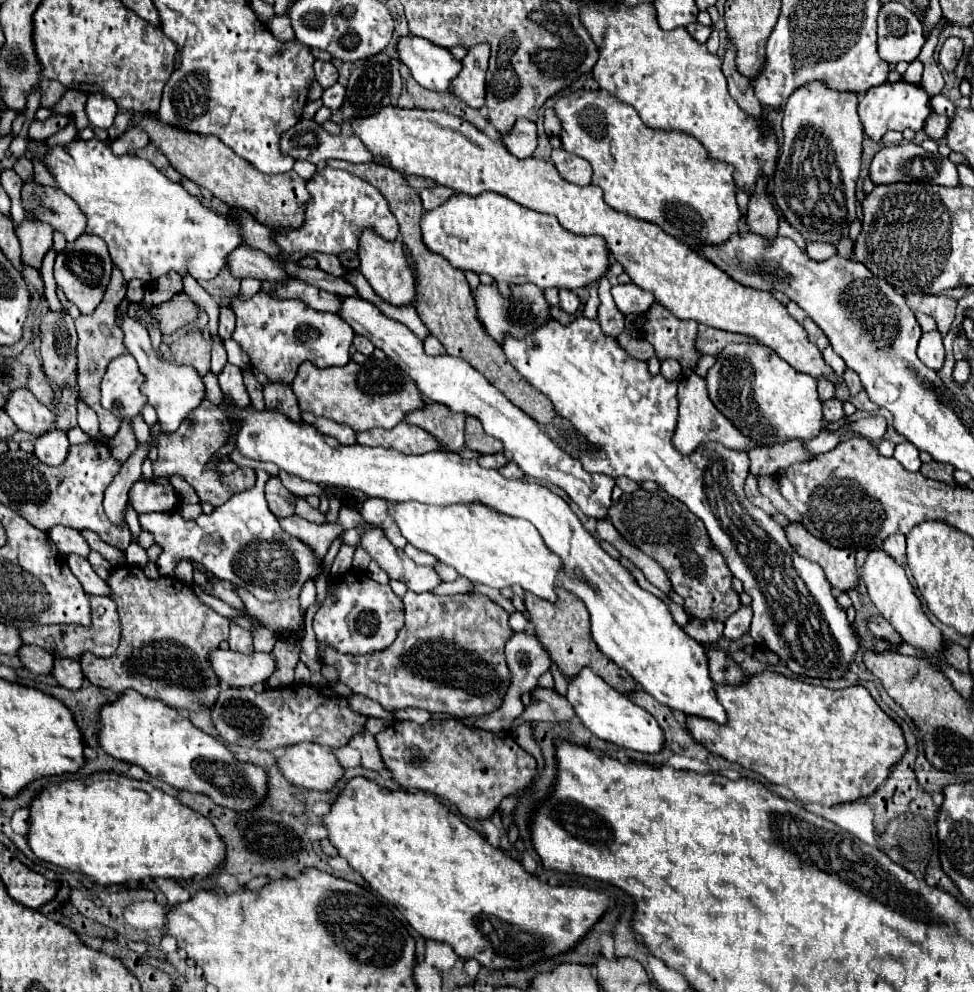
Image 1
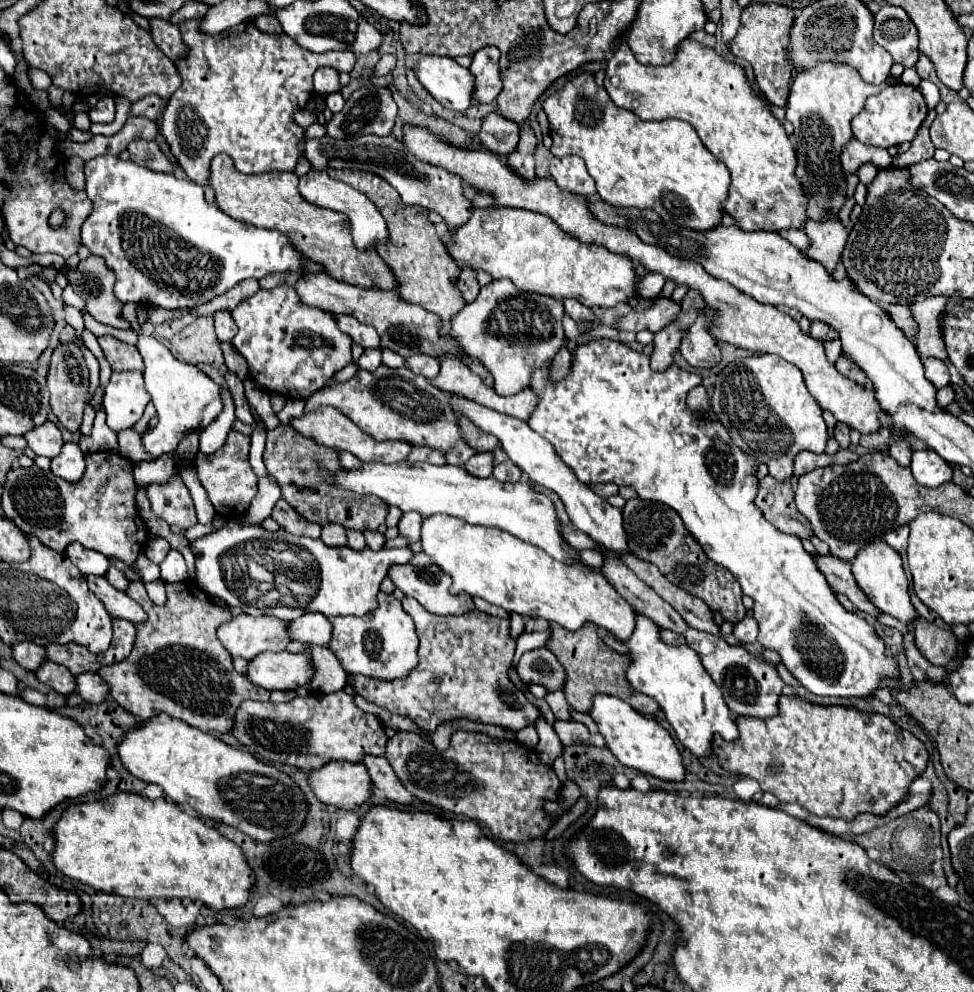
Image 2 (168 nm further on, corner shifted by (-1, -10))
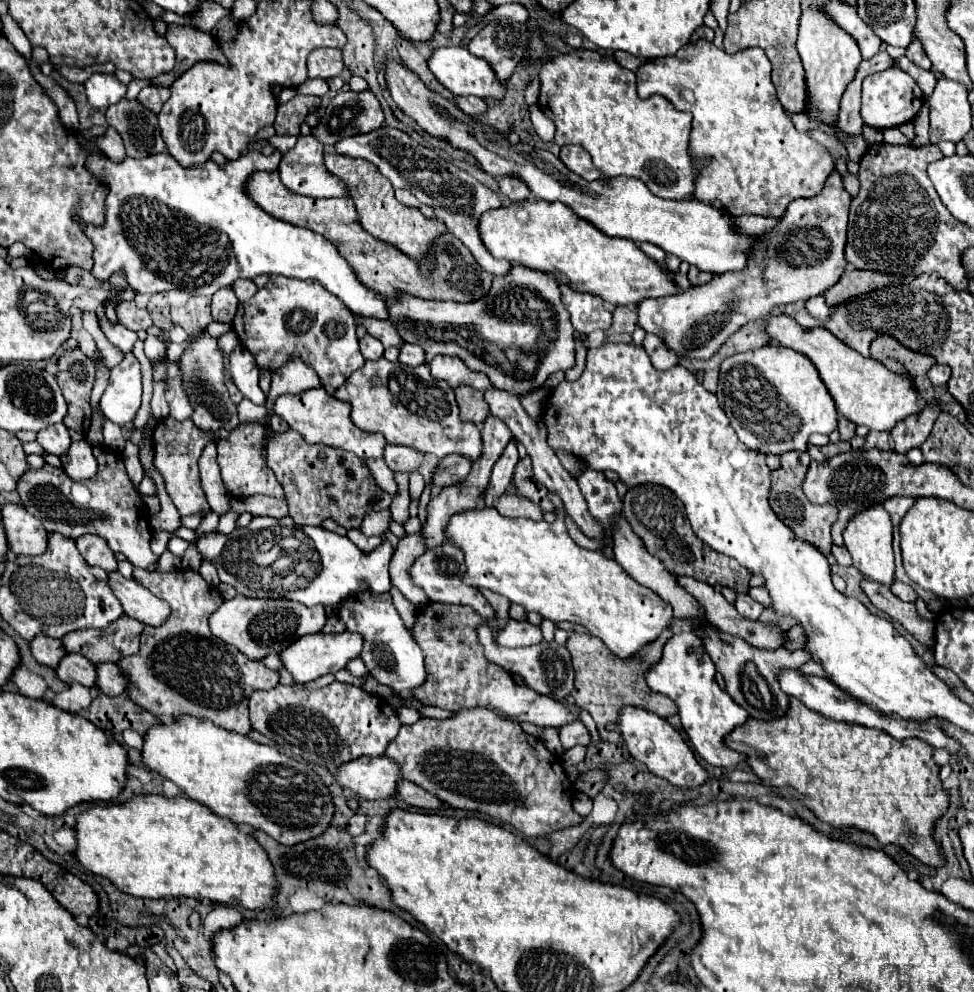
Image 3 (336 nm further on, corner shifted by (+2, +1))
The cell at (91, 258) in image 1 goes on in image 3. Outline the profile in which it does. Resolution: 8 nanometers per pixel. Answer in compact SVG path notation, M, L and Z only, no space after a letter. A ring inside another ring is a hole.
M126 300L120 302L118 320L120 320L120 324L124 324L126 328L130 328L134 332L138 332L140 328L146 330L146 328L152 326L152 318L150 318L148 310L138 310L132 300L130 302L126 302ZM140 318L142 318L142 324L140 324Z

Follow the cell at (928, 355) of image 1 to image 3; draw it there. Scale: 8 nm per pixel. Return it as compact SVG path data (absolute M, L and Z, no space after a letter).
M934 364L934 366L930 368L930 372L928 372L928 378L930 378L930 382L932 382L934 386L944 386L944 384L948 384L948 380L950 380L950 368L940 366L940 364Z

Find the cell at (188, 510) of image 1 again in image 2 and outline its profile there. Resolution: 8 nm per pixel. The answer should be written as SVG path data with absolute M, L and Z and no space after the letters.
M171 549L169 555L165 557L165 561L159 565L161 571L165 571L165 565L167 565L167 571L165 575L161 573L161 579L167 581L167 583L173 583L173 581L183 581L187 579L187 567L185 567L185 559L183 555L177 551L177 549Z

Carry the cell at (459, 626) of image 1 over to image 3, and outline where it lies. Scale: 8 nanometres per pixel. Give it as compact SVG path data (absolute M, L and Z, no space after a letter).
M426 606L416 616L414 638L424 652L428 680L418 692L412 692L414 698L422 700L428 706L438 706L446 710L462 710L462 708L488 708L506 720L530 722L540 728L562 728L570 722L578 720L578 714L568 710L564 704L550 700L548 696L538 696L530 692L526 686L518 686L508 672L490 664L482 656L482 648L478 648L478 638L474 636L474 628L486 622L480 618L470 606L448 606L446 614L440 614L434 606Z

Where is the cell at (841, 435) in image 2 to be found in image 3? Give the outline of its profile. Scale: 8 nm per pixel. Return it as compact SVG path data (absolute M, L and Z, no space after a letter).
M840 416L838 420L838 432L842 440L852 440L856 436L856 424L852 424L850 420L846 420L844 416Z

